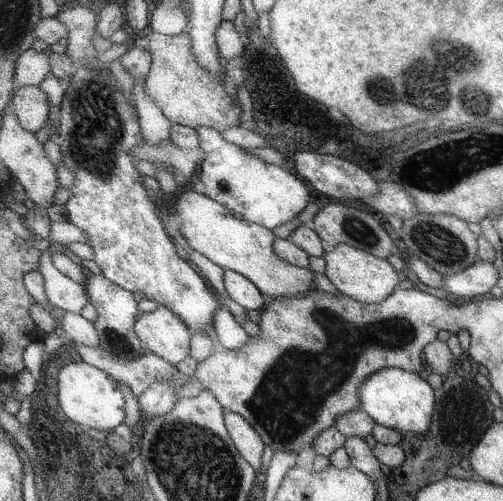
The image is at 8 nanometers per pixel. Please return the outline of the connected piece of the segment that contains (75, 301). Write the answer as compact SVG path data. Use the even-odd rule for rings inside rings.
M48 249L40 252L40 264L36 267L44 277L44 290L47 299L61 313L71 312L79 314L88 302L86 287L75 283L73 279L65 277L57 271L51 263L51 253Z

